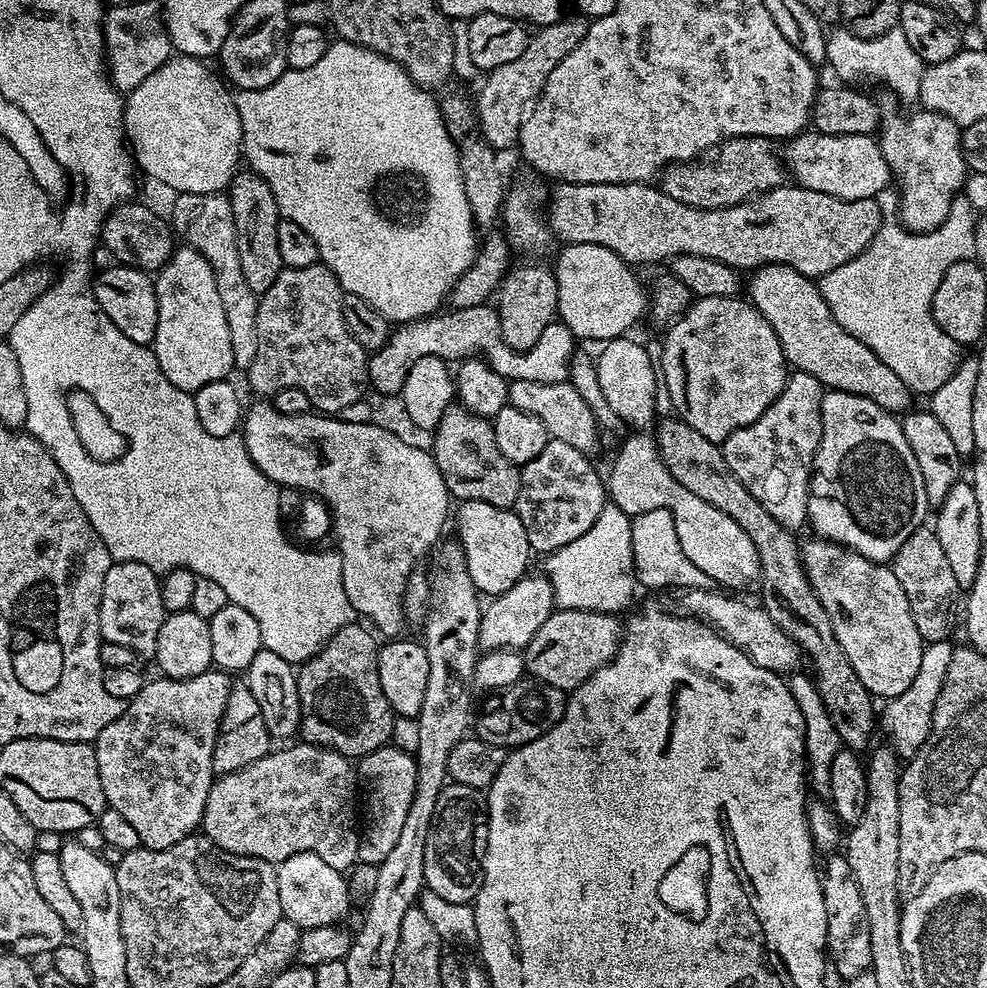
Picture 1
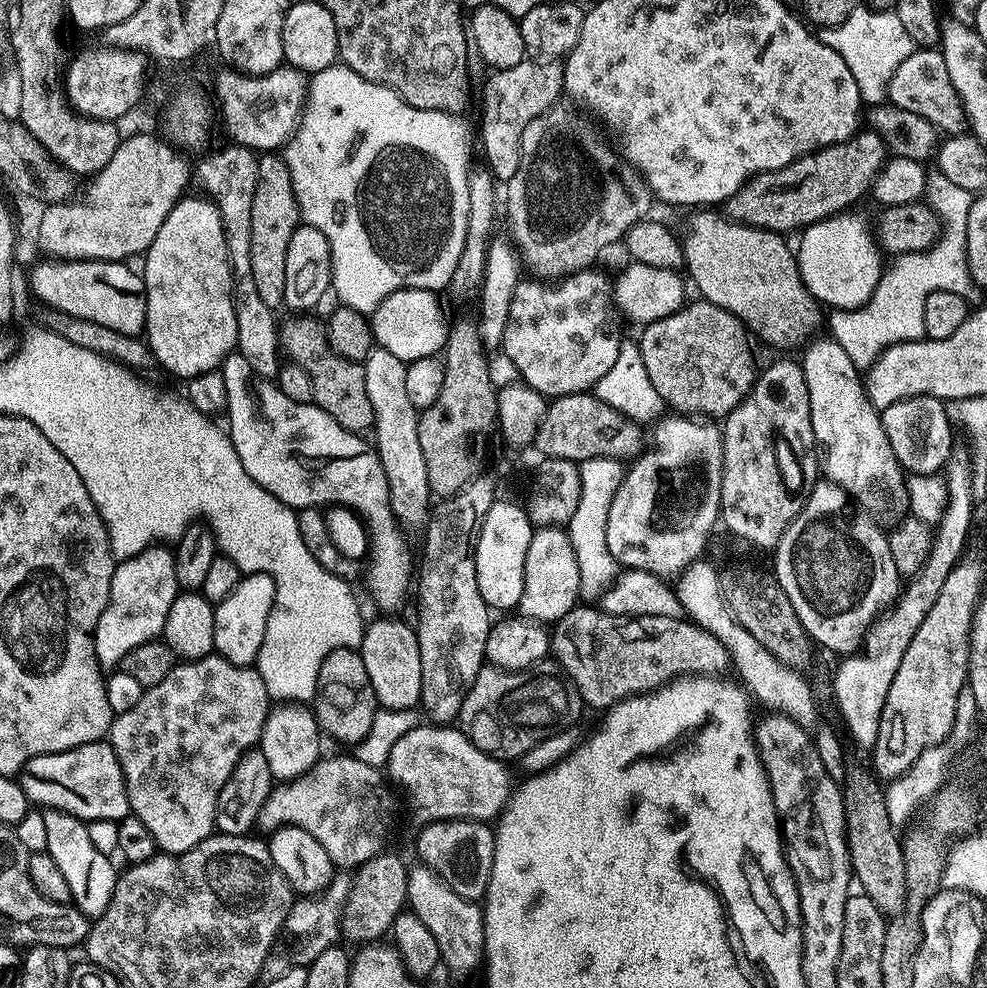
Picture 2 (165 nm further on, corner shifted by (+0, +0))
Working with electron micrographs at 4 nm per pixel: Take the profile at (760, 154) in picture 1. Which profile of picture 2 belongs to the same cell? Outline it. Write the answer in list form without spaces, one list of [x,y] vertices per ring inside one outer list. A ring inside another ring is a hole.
[[[871,130],[859,131],[849,140],[840,144],[831,144],[828,148],[819,148],[817,152],[807,152],[794,162],[782,166],[773,172],[760,172],[751,177],[726,202],[726,216],[737,224],[749,224],[752,228],[767,228],[769,232],[789,234],[797,228],[803,230],[809,225],[843,213],[851,209],[851,204],[866,194],[881,171],[886,160],[884,140]]]

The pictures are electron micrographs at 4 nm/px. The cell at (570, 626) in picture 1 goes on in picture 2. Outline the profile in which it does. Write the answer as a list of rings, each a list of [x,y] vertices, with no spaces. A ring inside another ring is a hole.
[[[583,606],[571,608],[564,617],[555,621],[554,627],[550,632],[551,655],[554,657],[556,663],[560,665],[560,669],[568,675],[568,679],[572,681],[572,684],[578,690],[581,701],[587,707],[589,704],[592,708],[600,708],[599,710],[613,708],[621,700],[627,700],[629,696],[638,696],[641,692],[650,692],[652,689],[658,688],[660,685],[685,674],[724,674],[727,673],[724,671],[729,671],[729,654],[723,648],[722,642],[714,634],[708,632],[706,629],[700,628],[699,625],[693,623],[688,618],[678,616],[615,616],[614,614],[601,610],[599,607],[596,608],[583,608]]]

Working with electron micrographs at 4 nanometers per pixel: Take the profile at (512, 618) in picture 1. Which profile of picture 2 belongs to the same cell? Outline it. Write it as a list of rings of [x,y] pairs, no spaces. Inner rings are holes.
[[[563,527],[536,528],[530,538],[530,550],[526,550],[524,589],[518,605],[519,611],[524,611],[521,613],[533,622],[555,622],[564,617],[571,608],[577,607],[580,599],[578,558],[574,558],[574,550],[567,531]]]

